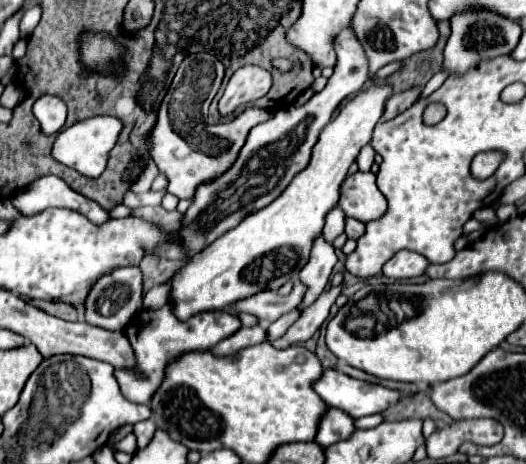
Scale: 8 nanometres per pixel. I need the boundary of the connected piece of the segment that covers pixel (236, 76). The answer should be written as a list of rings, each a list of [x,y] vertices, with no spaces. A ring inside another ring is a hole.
[[[250,65],[238,69],[230,78],[225,91],[218,103],[220,113],[228,115],[248,105],[268,93],[272,85],[272,77],[266,69]]]

